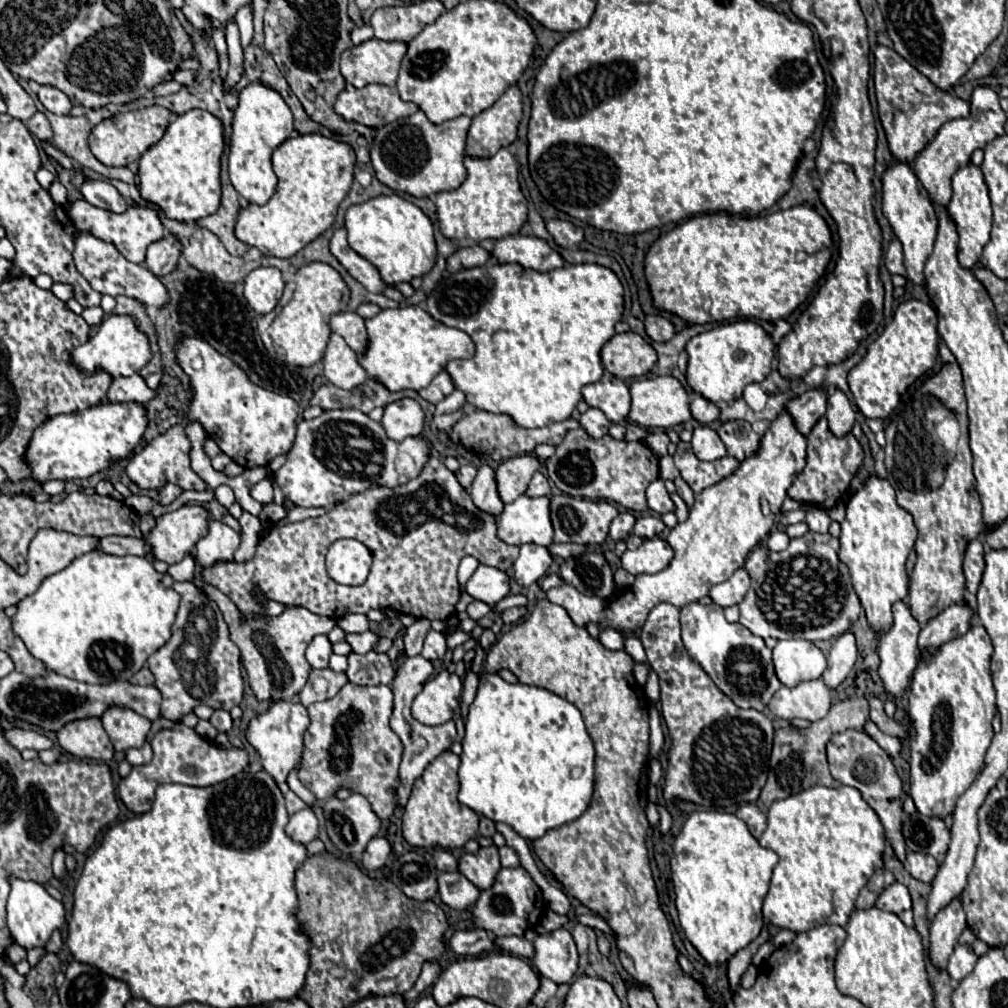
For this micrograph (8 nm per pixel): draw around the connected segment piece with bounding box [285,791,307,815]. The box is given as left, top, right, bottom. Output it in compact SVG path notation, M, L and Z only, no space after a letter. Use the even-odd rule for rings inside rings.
M289 791L289 793L285 795L285 803L287 803L287 811L289 811L289 815L293 815L293 813L297 813L299 809L305 809L305 807L307 807L307 803L301 801L293 791Z

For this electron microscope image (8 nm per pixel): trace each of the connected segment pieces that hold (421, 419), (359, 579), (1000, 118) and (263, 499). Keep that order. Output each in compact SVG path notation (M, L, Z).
M401 399L393 401L385 407L381 425L393 441L403 441L407 437L421 435L425 427L425 415L417 401L413 399Z
M339 539L327 551L327 573L333 581L361 585L371 569L371 551L355 539Z
M975 87L971 93L971 113L969 117L963 119L953 119L947 121L939 133L935 135L935 139L931 143L927 143L927 147L917 155L915 159L915 173L919 177L919 181L923 183L923 187L929 191L931 201L935 205L947 205L951 199L951 177L953 173L969 163L969 157L975 149L983 149L987 143L991 143L995 137L1003 135L1003 125L1007 121L1001 105L999 105L999 97L993 89L989 87Z
M263 479L261 483L253 485L253 487L251 487L251 497L253 497L255 501L259 501L261 505L273 503L273 487L271 487L269 479Z

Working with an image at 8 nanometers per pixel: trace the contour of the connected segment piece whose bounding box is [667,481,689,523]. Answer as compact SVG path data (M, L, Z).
M667 481L667 491L669 491L669 495L671 495L673 503L675 503L675 511L673 511L673 513L677 515L677 521L679 521L679 523L683 523L683 521L689 517L689 507L687 507L687 505L685 505L685 501L677 495L673 481Z

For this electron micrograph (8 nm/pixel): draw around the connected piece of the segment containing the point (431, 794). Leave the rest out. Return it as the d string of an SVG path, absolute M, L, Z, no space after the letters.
M445 751L415 781L409 803L405 805L403 811L403 829L401 829L409 845L425 847L425 849L429 847L455 849L455 847L463 847L469 839L477 835L479 815L457 801L459 765L461 765L461 757L455 755L453 751Z

